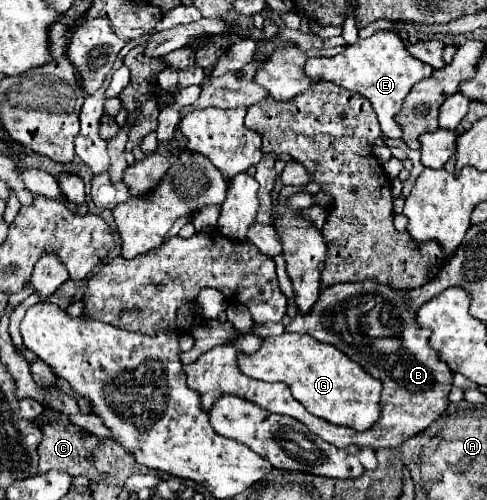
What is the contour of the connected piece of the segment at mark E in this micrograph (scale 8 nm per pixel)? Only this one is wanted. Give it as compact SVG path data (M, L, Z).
M378 31L368 39L358 39L352 45L346 45L342 53L336 57L312 57L306 61L304 73L312 81L332 81L348 91L354 91L370 101L378 115L378 123L384 137L400 139L402 131L394 121L394 115L400 111L404 97L408 95L410 87L426 77L432 75L432 67L414 59L402 39L392 31Z

